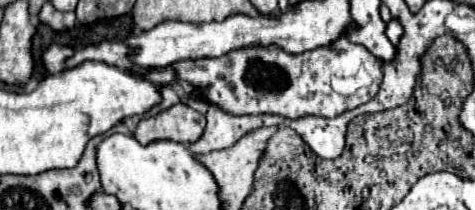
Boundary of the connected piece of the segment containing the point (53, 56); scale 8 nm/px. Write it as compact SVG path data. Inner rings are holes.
M51 45L49 49L45 49L43 53L43 63L47 67L49 73L57 75L61 71L65 71L65 61L73 55L71 47L61 47L61 45Z

